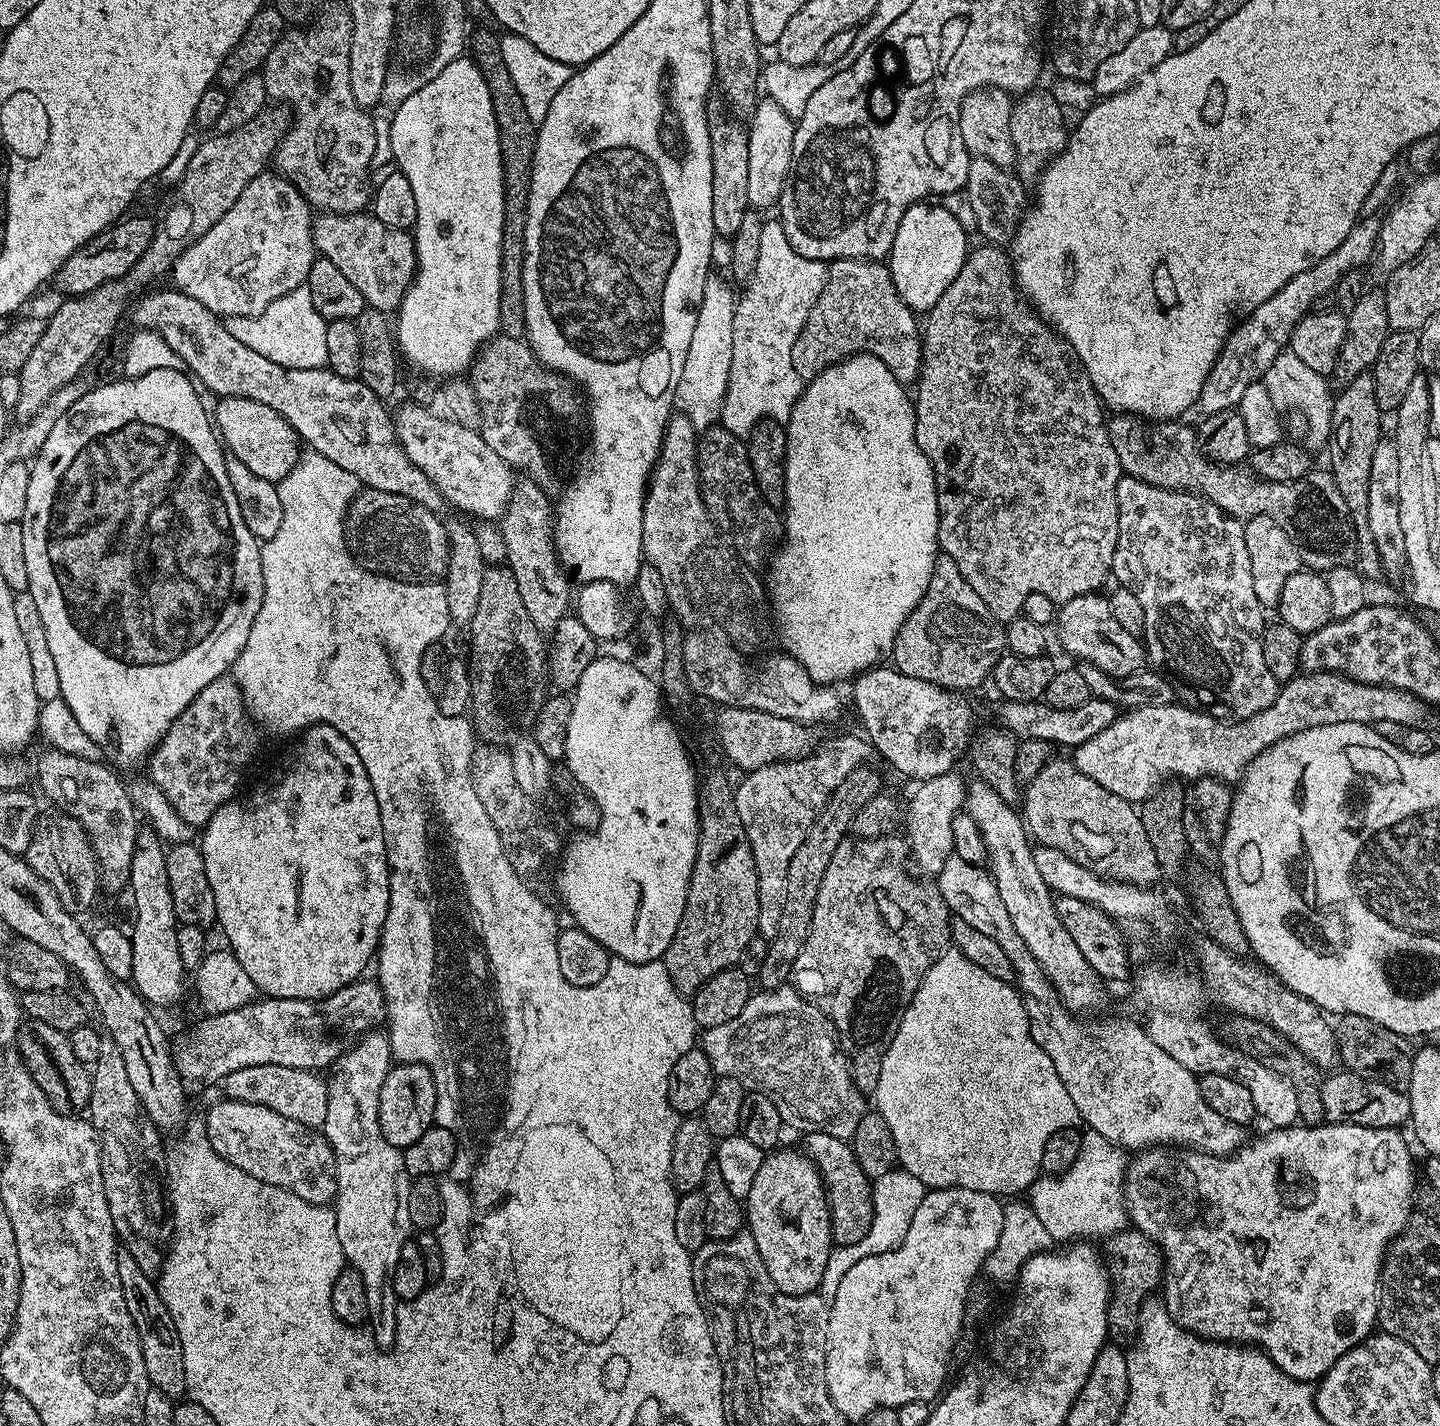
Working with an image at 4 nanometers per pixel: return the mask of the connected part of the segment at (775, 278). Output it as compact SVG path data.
M765 219L762 226L762 238L759 239L758 264L753 276L743 285L742 295L736 301L736 313L733 314L733 353L730 361L729 384L726 386L724 404L721 406L719 423L738 437L747 437L754 426L763 420L773 420L787 425L790 414L794 410L796 400L804 392L805 380L794 370L794 342L806 326L806 318L810 318L810 310L822 294L828 277L828 264L814 258L802 258L794 246L790 246L790 238L786 238L786 230L779 219Z

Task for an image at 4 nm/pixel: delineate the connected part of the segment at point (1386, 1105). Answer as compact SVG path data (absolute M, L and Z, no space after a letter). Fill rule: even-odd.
M1347 1070L1339 1071L1325 1075L1322 1086L1322 1106L1327 1123L1357 1124L1367 1128L1400 1128L1409 1123L1412 1111L1407 1092L1394 1090L1394 1086L1386 1086L1386 1082L1374 1082L1374 1078L1362 1078Z

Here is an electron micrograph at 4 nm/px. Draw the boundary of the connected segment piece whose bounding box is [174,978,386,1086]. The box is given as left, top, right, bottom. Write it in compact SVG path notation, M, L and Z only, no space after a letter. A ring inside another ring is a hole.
M361 978L356 980L352 984L347 984L342 990L338 990L334 994L330 994L326 998L322 998L321 1000L295 1000L294 998L286 998L285 1000L274 1000L271 998L257 998L252 1001L252 1003L247 1004L246 1006L242 1006L238 1010L226 1010L225 1012L214 1012L208 1015L205 1015L203 1018L205 1020L200 1020L197 1022L196 1025L193 1026L192 1029L188 1032L188 1037L185 1038L184 1041L181 1042L180 1045L175 1045L174 1048L174 1055L176 1057L176 1068L178 1071L180 1071L180 1078L184 1081L185 1085L192 1086L192 1084L216 1084L219 1085L222 1081L226 1079L230 1074L234 1074L234 1070L242 1070L246 1066L270 1066L273 1064L274 1066L290 1066L291 1068L306 1068L309 1070L324 1070L320 1068L325 1068L325 1070L331 1069L333 1065L335 1065L336 1061L340 1059L341 1056L344 1055L344 1053L349 1052L353 1046L357 1044L359 1040L367 1034L367 1032L379 1029L381 1027L380 1023L383 1025L386 1020L386 1009L384 1007L384 991L381 990L379 983L375 979L368 980L369 978Z

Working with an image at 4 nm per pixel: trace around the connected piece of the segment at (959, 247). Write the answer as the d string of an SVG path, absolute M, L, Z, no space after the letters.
M939 203L911 204L906 214L902 214L887 265L896 292L908 308L917 314L927 314L938 298L946 294L950 282L958 278L958 270L962 270L964 259L969 254L968 240L969 233L965 232L954 214Z

